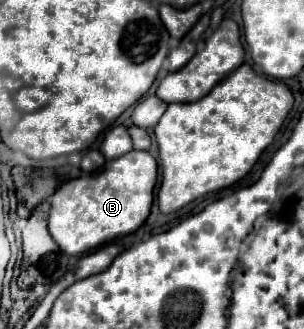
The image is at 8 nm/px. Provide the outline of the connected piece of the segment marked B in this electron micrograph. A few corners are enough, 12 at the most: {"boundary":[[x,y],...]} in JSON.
{"boundary":[[129,151],[53,193],[69,255],[131,235],[151,213],[157,161]]}

